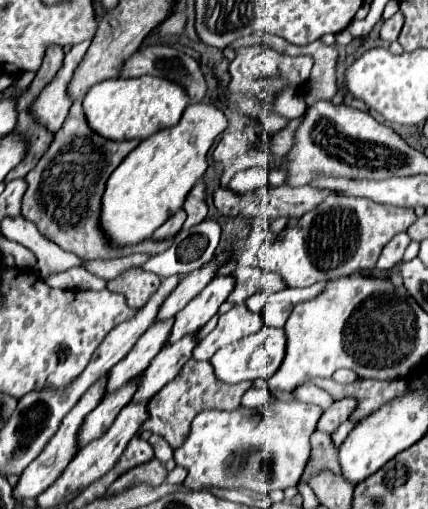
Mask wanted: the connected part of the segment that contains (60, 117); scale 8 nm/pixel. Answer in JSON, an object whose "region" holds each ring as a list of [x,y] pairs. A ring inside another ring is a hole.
{"region":[[[84,40],[70,48],[70,52],[64,58],[64,66],[62,66],[60,74],[56,74],[56,78],[44,88],[44,92],[38,96],[38,100],[32,106],[38,122],[44,124],[52,132],[60,130],[60,126],[64,124],[66,114],[72,106],[72,98],[68,94],[68,84],[72,80],[76,66],[84,58],[88,46],[90,46],[90,40]]]}

